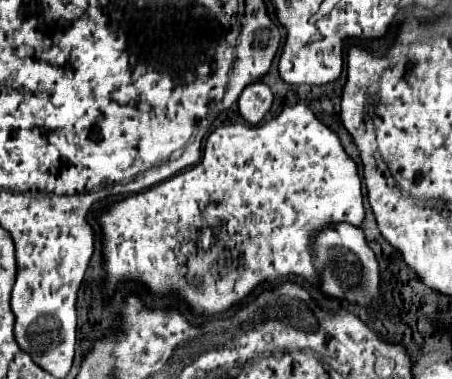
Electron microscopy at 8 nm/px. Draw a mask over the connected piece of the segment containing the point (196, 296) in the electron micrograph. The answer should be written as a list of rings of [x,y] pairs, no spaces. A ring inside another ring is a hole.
[[[298,104],[286,108],[280,116],[260,126],[222,126],[208,136],[204,156],[196,166],[112,204],[110,210],[104,210],[98,216],[98,222],[104,230],[108,280],[106,296],[112,296],[122,280],[136,280],[146,284],[158,296],[174,292],[184,298],[196,312],[216,314],[230,308],[232,302],[247,299],[262,280],[282,280],[294,274],[306,278],[312,284],[320,284],[318,272],[314,270],[312,256],[308,252],[308,236],[328,222],[348,222],[360,226],[362,220],[364,206],[358,168],[354,160],[350,160],[342,150],[338,136],[326,128],[306,106]],[[212,202],[224,208],[224,216],[216,218],[210,226],[204,226],[206,216],[200,212]],[[206,230],[212,236],[210,252],[218,256],[218,262],[210,264],[206,276],[188,278],[188,256],[206,256],[206,248],[202,244],[202,234]],[[226,250],[230,258],[228,266],[220,262],[224,260]]]

